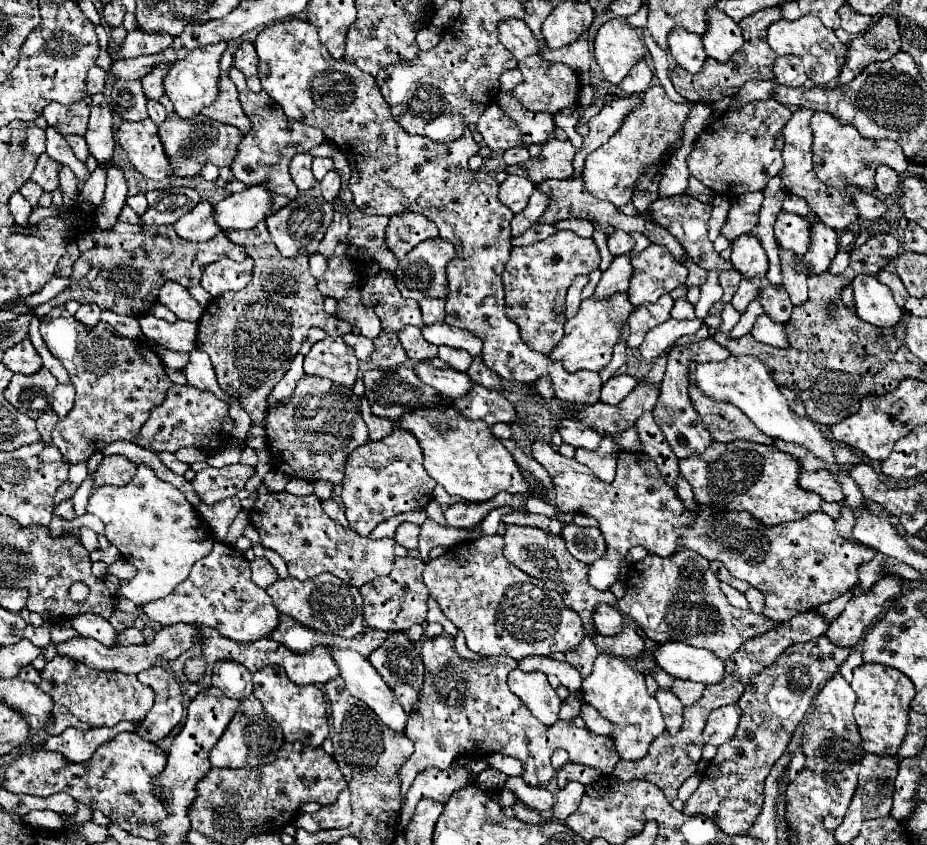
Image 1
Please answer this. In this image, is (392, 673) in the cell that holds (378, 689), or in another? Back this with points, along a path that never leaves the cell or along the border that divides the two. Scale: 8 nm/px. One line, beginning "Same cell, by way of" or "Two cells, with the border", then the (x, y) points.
Two cells, with the border (369, 658), (371, 665), (379, 672), (383, 681), (393, 689), (398, 702), (401, 703), (403, 709), (408, 714)

